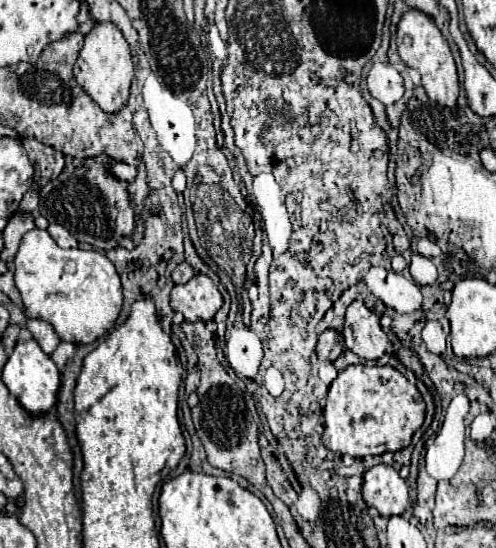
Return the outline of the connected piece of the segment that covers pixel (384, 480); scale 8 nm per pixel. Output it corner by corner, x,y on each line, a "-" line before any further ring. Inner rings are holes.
374,465
364,473
362,497
384,517
402,515
410,507
408,485
390,465

